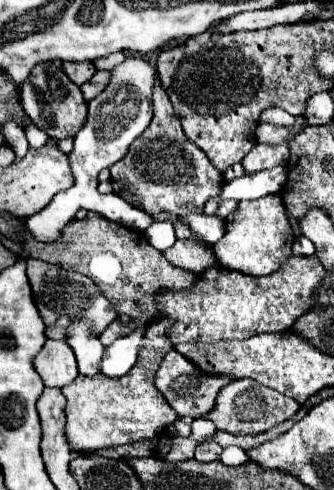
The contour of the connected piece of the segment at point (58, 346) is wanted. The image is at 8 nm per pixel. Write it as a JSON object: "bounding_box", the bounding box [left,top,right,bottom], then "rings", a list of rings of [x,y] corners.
{"bounding_box":[34,341,78,387],"rings":[[[46,341],[34,357],[34,369],[46,387],[64,387],[78,377],[74,353],[64,341]]]}

